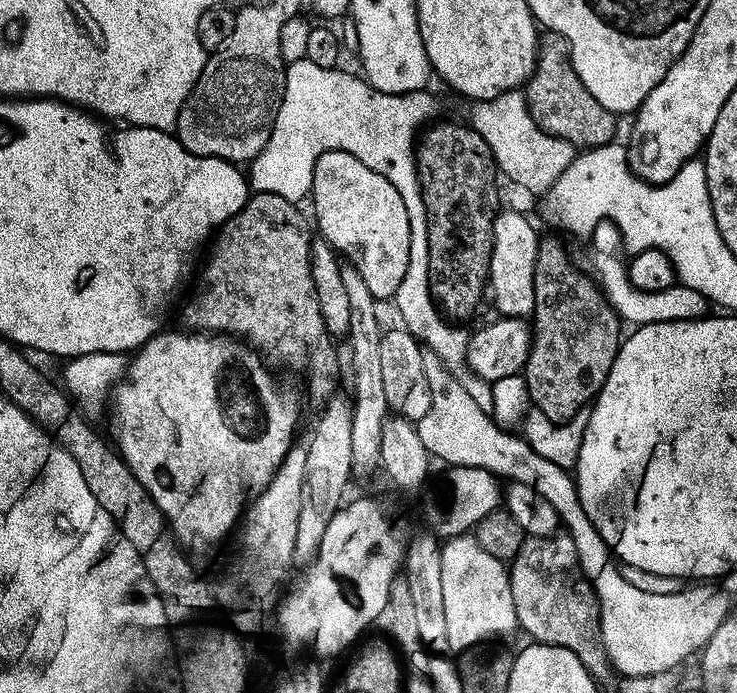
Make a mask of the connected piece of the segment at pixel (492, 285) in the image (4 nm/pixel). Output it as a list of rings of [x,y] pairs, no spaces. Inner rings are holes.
[[[514,210],[499,211],[492,223],[491,260],[488,263],[488,292],[497,312],[504,318],[526,318],[534,308],[534,262],[540,236],[531,222]]]

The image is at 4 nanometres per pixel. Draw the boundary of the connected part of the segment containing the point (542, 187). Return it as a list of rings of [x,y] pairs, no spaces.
[[[523,91],[503,92],[493,100],[477,100],[471,107],[471,127],[486,138],[497,169],[528,192],[547,193],[562,170],[566,170],[578,154],[576,146],[560,137],[553,137],[535,124]]]

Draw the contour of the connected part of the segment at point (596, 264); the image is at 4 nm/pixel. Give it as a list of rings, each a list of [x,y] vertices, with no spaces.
[[[601,220],[591,234],[590,243],[592,243],[592,253],[588,256],[587,271],[596,281],[596,287],[604,293],[605,300],[625,325],[639,326],[658,322],[695,320],[709,311],[710,301],[702,294],[698,294],[698,290],[690,290],[690,286],[685,284],[676,282],[672,287],[662,289],[661,292],[644,292],[632,285],[628,277],[628,264],[624,260],[620,261],[622,248],[620,232],[612,221]]]

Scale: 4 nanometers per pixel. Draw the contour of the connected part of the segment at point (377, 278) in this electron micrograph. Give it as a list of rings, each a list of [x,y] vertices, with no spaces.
[[[324,151],[315,162],[310,200],[314,202],[315,225],[317,222],[323,238],[343,252],[344,258],[360,272],[375,299],[395,297],[406,274],[410,250],[409,218],[398,190],[384,175],[370,169],[348,151]]]

